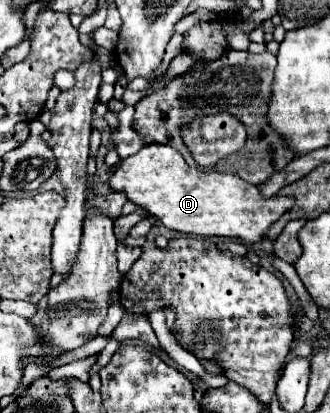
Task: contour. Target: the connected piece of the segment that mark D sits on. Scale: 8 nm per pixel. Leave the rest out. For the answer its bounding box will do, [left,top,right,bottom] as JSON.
[109,143,295,243]

